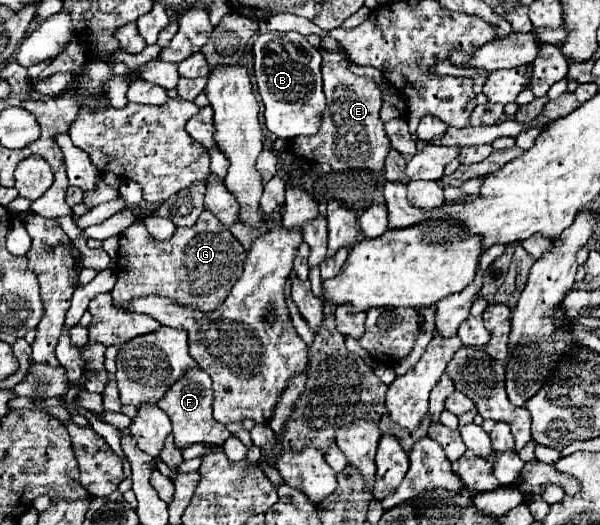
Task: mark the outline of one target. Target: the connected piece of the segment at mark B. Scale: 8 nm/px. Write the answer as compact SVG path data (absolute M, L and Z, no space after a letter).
M267 32L253 42L257 90L265 104L265 126L279 138L315 134L325 110L321 84L321 54L299 32Z

